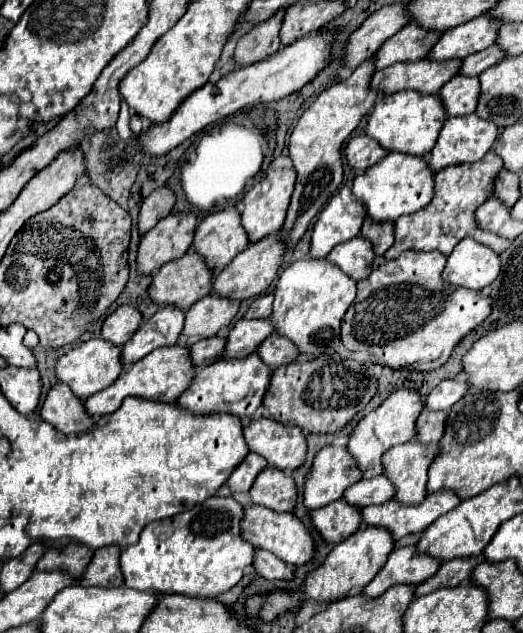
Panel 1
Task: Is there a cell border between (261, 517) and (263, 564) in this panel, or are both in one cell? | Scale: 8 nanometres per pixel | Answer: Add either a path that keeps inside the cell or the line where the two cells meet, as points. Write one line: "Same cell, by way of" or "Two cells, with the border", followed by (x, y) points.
Two cells, with the border (255, 549), (268, 550), (268, 552), (275, 554), (280, 560), (294, 567)

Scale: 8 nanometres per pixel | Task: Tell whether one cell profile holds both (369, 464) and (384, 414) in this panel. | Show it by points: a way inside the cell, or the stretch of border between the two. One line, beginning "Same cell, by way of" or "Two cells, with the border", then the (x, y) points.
Same cell, by way of (363, 450), (366, 428)

